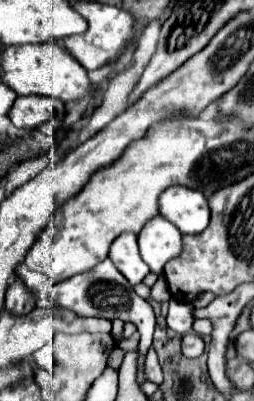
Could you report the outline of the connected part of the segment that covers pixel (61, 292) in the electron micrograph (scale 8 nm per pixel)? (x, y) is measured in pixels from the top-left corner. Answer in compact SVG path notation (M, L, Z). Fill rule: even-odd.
M103 260L101 264L97 264L93 270L89 272L83 272L83 274L77 274L69 280L63 280L63 282L57 282L49 288L47 292L49 300L65 310L71 310L79 316L95 316L95 318L107 318L107 320L123 320L123 322L133 322L141 334L141 340L139 340L139 352L141 352L141 358L139 358L139 384L145 382L145 376L143 376L143 360L145 360L145 354L153 342L153 330L155 330L155 314L153 314L153 308L147 300L143 300L141 296L137 296L133 292L133 286L127 282L127 278L111 264L111 260Z

